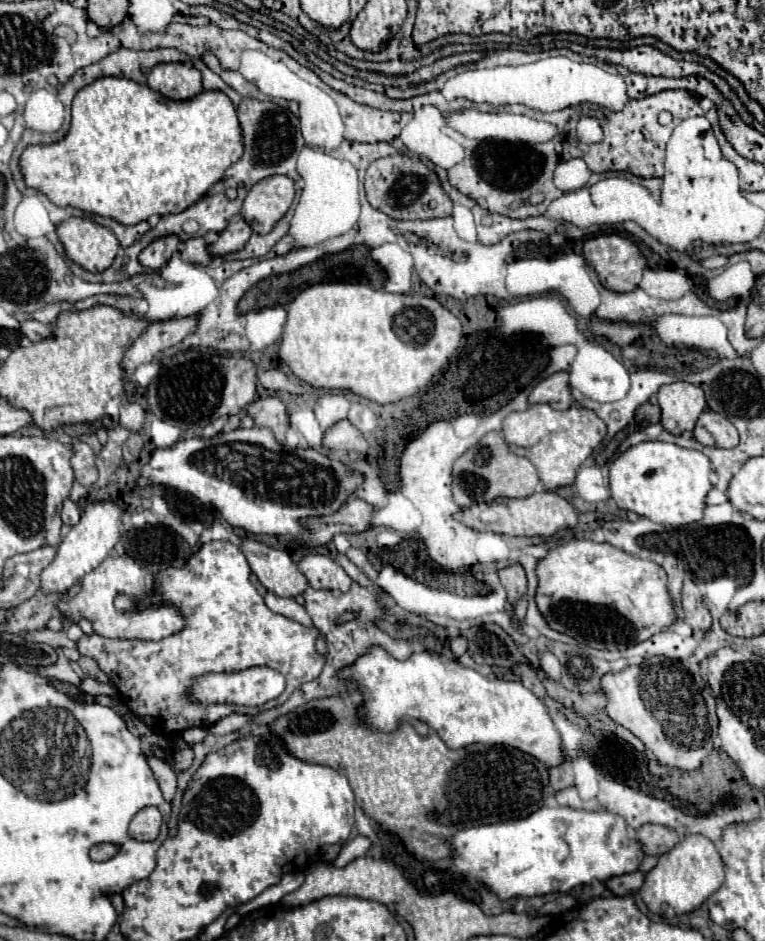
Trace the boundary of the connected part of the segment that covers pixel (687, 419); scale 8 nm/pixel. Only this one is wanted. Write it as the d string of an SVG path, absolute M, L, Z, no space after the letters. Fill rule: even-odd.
M685 381L663 385L657 393L657 399L661 407L661 425L671 435L693 431L697 417L705 409L703 391Z

